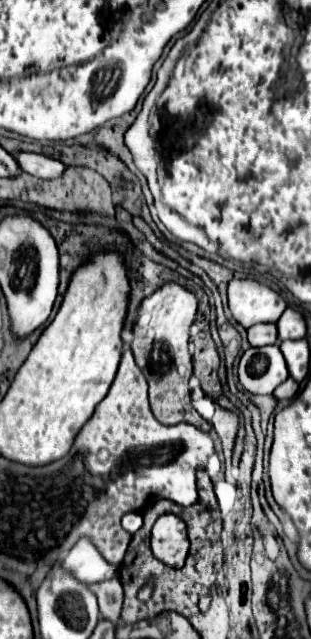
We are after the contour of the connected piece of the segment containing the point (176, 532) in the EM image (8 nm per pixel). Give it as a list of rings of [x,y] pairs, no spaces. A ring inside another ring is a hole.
[[[162,515],[152,527],[152,553],[170,567],[182,567],[188,553],[186,525],[176,515]]]

